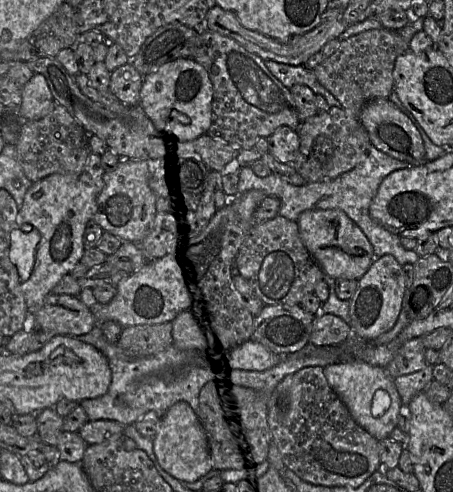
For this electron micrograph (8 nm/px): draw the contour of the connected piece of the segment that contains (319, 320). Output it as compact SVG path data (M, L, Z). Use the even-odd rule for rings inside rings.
M318 314L309 341L315 346L339 346L346 342L352 333L350 324L339 316Z

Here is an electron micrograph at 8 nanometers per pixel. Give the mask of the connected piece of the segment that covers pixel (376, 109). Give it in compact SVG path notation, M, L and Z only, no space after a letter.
M388 98L369 101L361 110L358 119L368 133L372 146L389 156L417 165L425 160L425 147L418 129L408 116Z

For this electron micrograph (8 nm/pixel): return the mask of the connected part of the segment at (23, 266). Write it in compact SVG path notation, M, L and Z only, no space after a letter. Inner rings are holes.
M16 228L11 232L9 257L17 268L21 283L28 280L33 271L40 238L36 228L28 232Z

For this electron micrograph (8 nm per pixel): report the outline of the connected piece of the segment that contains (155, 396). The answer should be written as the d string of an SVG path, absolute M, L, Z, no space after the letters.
M98 324L89 333L75 338L99 350L107 358L112 371L111 384L105 395L79 402L79 406L87 414L88 421L111 420L122 424L124 438L133 440L137 449L147 454L154 467L156 465L152 458L153 440L140 435L134 424L149 413L155 413L159 418L162 418L171 407L178 403L187 403L198 416L200 400L206 391L225 384L223 379L232 374L246 371L240 368L199 369L212 365L224 356L228 347L217 341L210 341L205 350L183 351L171 345L157 354L132 359L124 355L116 344L107 341Z

